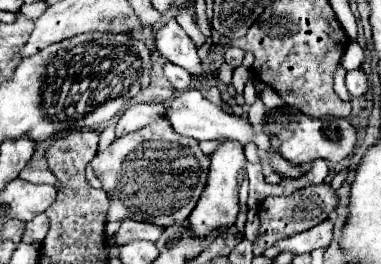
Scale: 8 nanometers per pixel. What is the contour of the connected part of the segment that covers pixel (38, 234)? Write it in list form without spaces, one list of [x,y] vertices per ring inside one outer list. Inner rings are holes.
[[[42,212],[40,216],[36,216],[34,220],[26,222],[26,230],[24,230],[24,236],[22,236],[22,242],[38,242],[38,240],[44,240],[46,232],[48,232],[48,226],[50,226],[50,220],[48,216]]]

